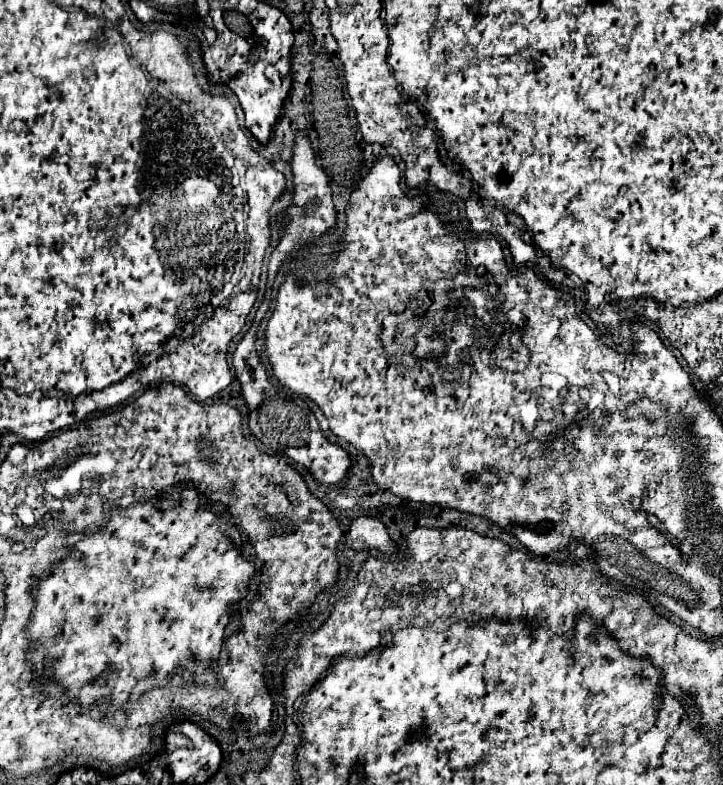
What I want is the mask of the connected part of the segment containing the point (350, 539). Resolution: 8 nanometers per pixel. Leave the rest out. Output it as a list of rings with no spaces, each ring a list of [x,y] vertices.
[[[357,517],[351,521],[349,533],[347,533],[347,547],[351,547],[351,549],[379,549],[385,553],[397,551],[385,525],[373,517]]]

